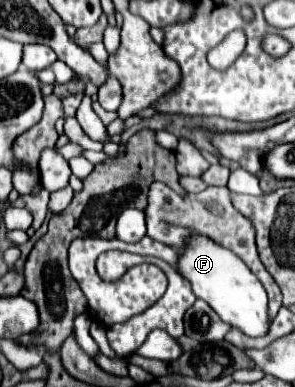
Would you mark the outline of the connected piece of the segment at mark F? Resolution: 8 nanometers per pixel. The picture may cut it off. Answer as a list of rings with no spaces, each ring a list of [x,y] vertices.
[[[193,236],[187,240],[177,260],[177,272],[189,280],[191,290],[197,298],[205,300],[227,324],[239,328],[247,336],[263,336],[269,330],[267,324],[267,292],[257,276],[243,264],[239,256],[223,246],[213,244],[207,236]]]

